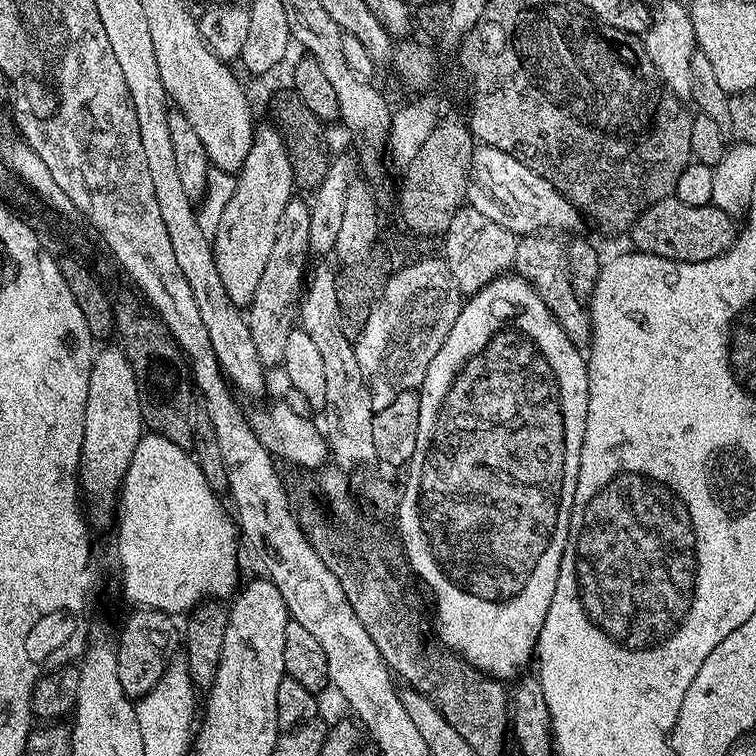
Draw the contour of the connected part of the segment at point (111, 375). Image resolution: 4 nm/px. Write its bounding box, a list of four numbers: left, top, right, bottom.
[80,346,146,504]

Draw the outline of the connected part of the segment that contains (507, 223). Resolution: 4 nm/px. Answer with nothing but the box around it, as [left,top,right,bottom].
[466,144,582,234]

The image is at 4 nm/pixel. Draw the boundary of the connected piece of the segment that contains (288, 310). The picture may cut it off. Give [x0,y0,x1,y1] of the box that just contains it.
[246,198,311,366]

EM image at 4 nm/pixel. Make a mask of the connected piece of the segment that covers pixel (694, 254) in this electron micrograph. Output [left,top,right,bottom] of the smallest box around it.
[630,194,738,262]

